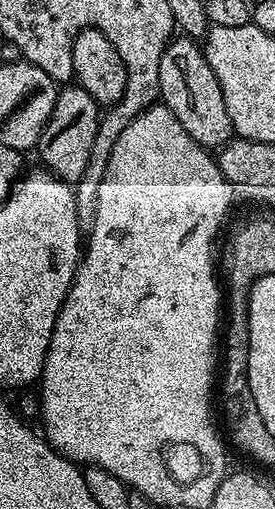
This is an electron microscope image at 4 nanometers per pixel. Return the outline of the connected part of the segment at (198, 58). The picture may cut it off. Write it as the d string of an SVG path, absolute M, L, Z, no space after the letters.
M186 36L172 37L161 56L159 69L159 97L162 105L171 109L173 116L181 120L181 128L204 148L222 148L235 134L229 120L229 108L225 108L225 96L213 68L209 68L206 53L198 41Z

